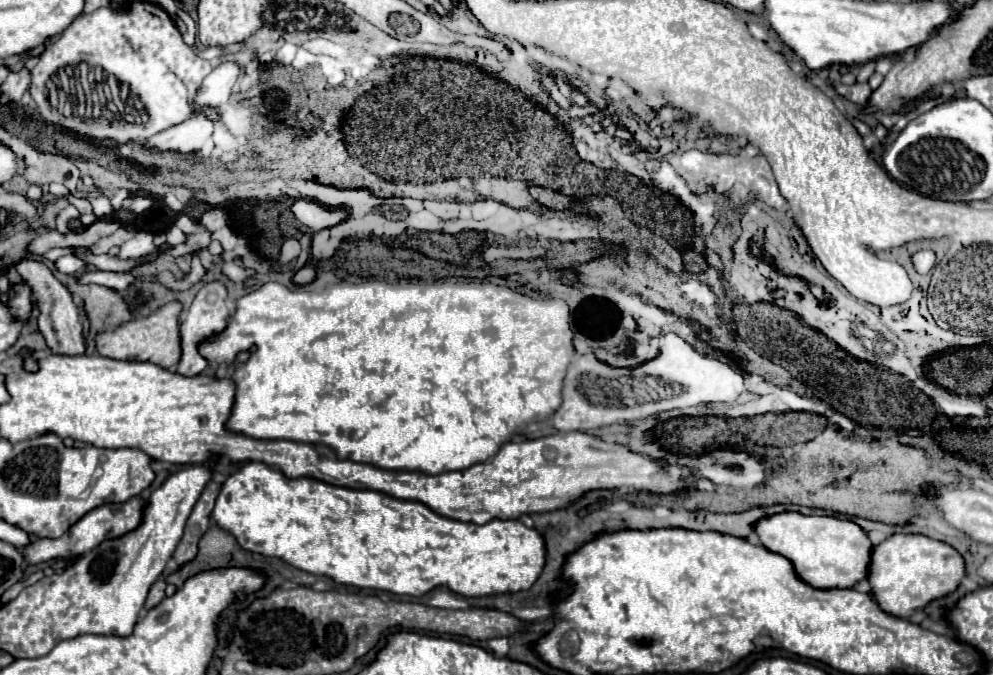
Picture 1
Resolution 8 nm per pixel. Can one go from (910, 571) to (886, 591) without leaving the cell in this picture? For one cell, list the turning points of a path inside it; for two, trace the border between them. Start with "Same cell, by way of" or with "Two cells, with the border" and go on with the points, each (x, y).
Same cell, by way of (887, 594)

